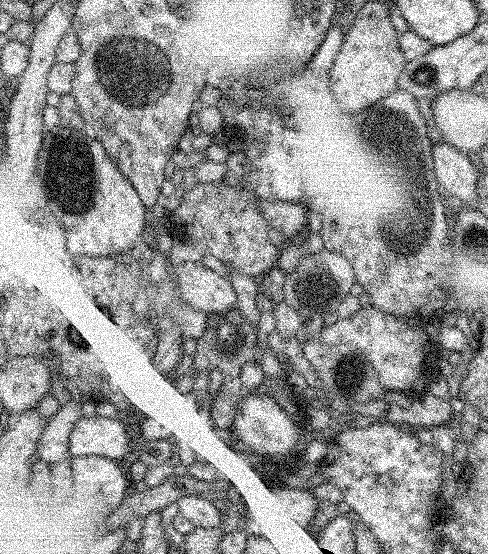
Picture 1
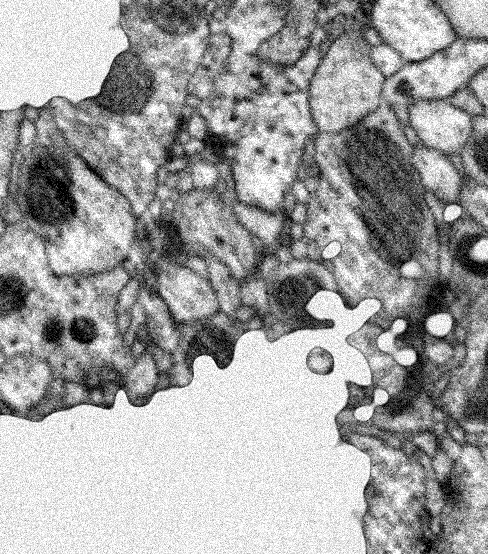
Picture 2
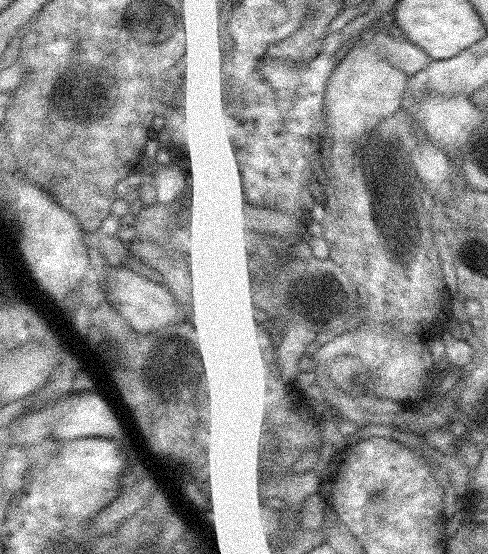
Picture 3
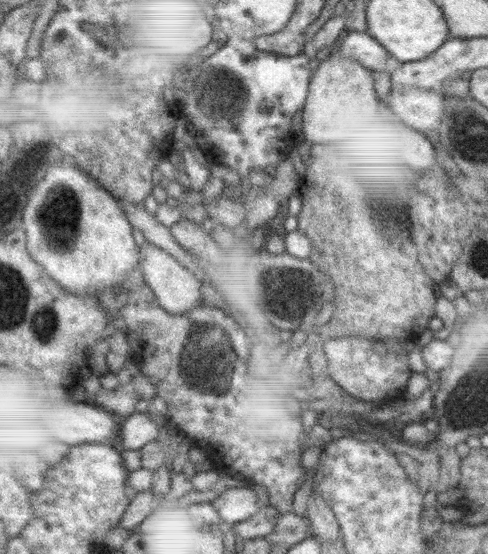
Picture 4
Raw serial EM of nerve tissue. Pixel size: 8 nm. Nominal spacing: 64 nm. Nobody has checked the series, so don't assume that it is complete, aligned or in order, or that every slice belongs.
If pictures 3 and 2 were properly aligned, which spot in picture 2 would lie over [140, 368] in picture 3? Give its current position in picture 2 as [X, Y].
[177, 353]

